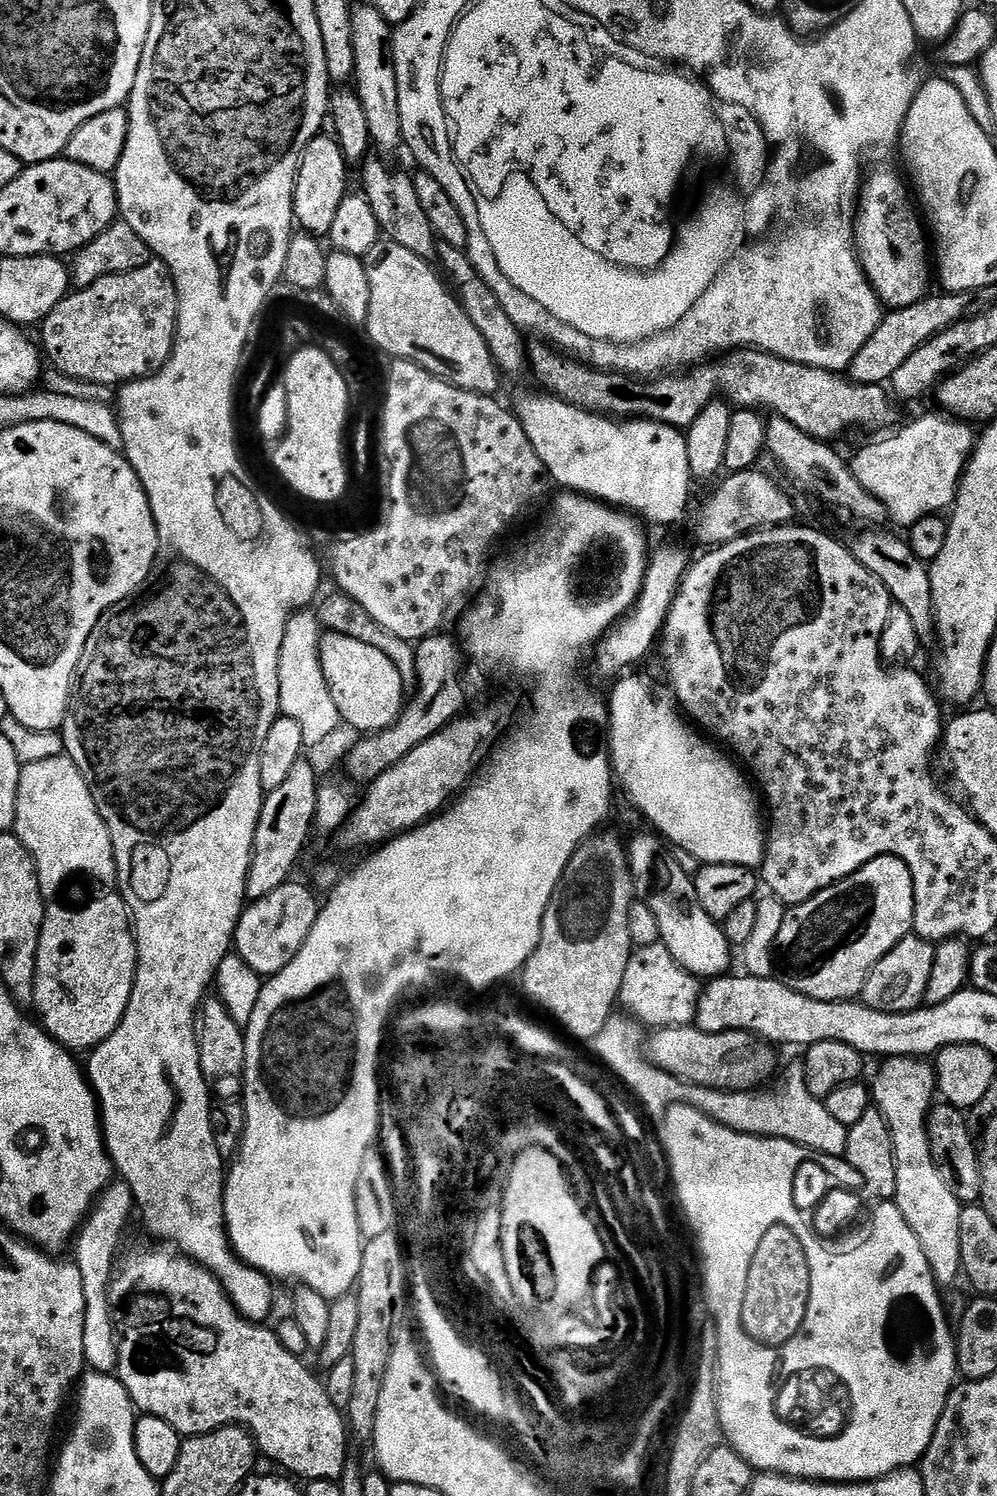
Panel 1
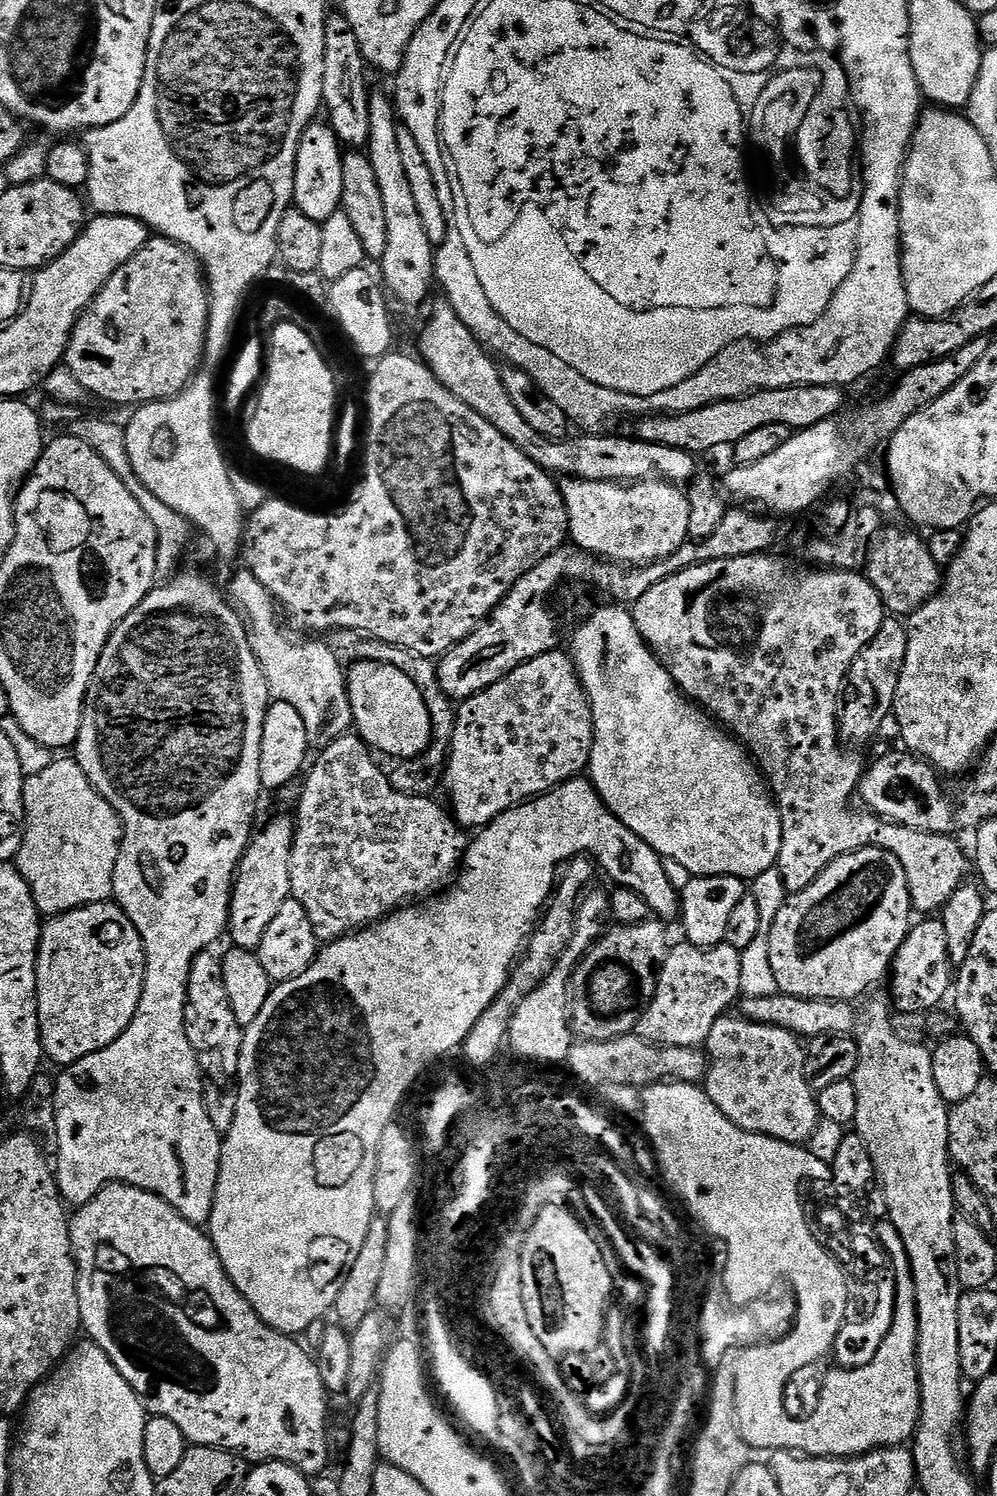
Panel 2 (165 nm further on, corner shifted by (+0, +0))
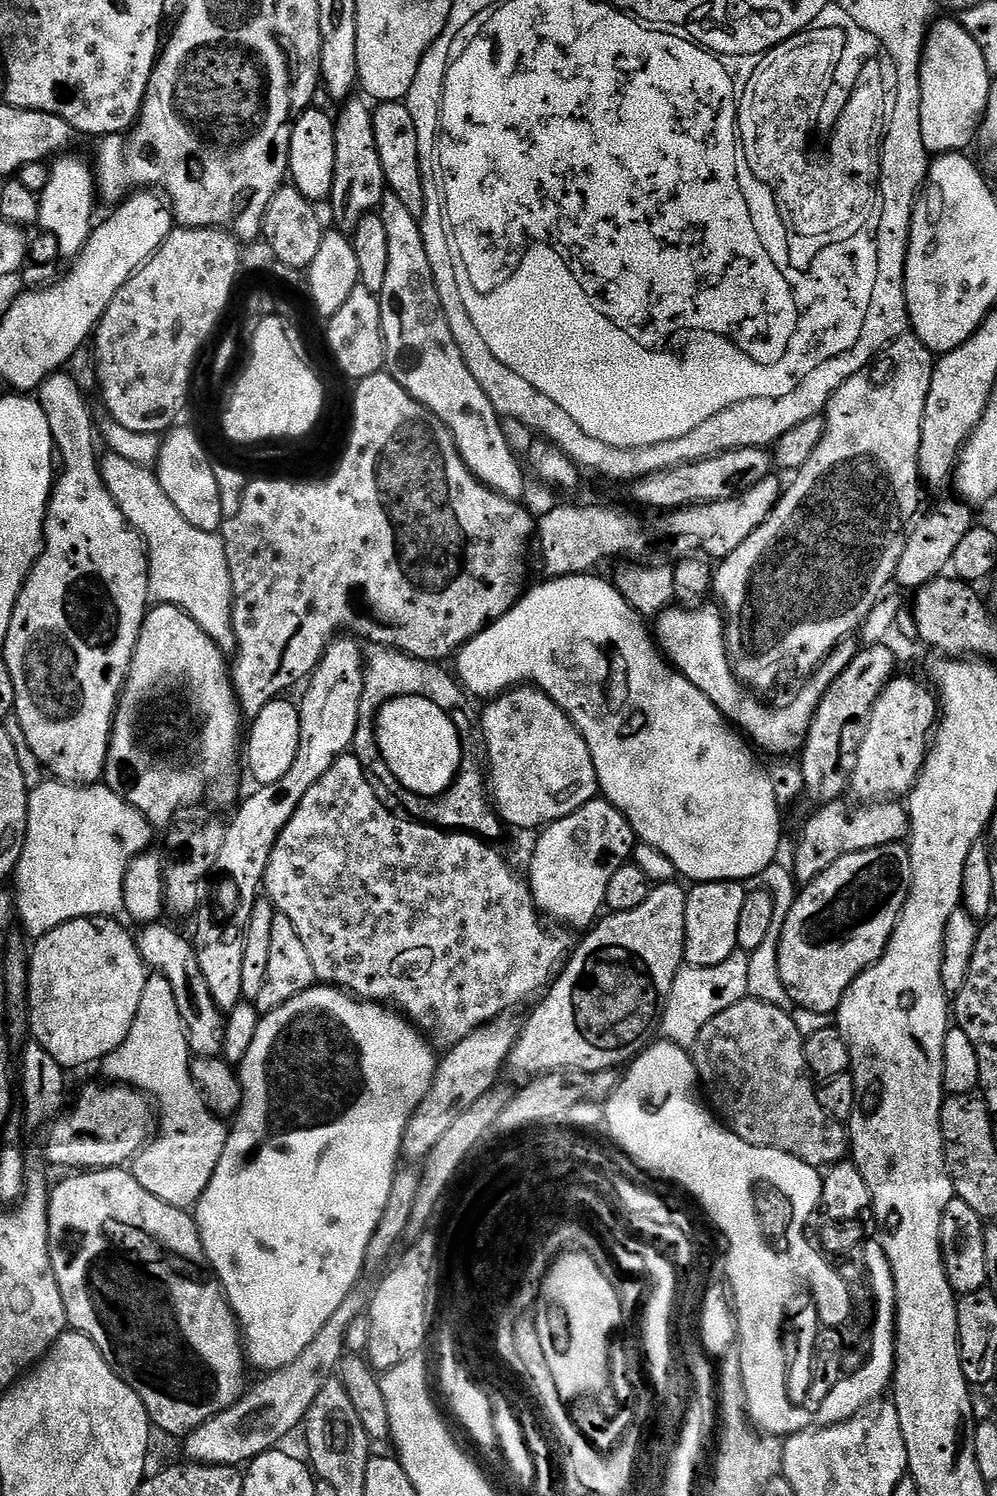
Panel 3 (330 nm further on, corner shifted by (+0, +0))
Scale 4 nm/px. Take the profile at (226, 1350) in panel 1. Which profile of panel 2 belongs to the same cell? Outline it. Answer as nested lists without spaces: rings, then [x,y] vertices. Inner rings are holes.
[[[108,1184],[100,1193],[75,1209],[74,1219],[69,1223],[72,1253],[76,1256],[78,1270],[78,1306],[80,1307],[80,1323],[83,1331],[88,1332],[87,1339],[97,1344],[114,1362],[118,1374],[126,1378],[126,1382],[144,1401],[144,1411],[149,1417],[161,1416],[170,1418],[178,1430],[182,1430],[185,1441],[189,1445],[202,1448],[225,1448],[227,1452],[235,1452],[253,1465],[266,1464],[269,1460],[277,1460],[283,1464],[294,1466],[309,1478],[315,1478],[325,1471],[328,1464],[328,1399],[330,1393],[324,1387],[320,1365],[299,1344],[299,1339],[289,1333],[274,1330],[260,1315],[252,1309],[250,1302],[234,1286],[234,1282],[226,1274],[222,1262],[218,1258],[212,1237],[199,1224],[192,1224],[179,1216],[162,1198],[153,1192],[135,1188],[129,1184]]]

